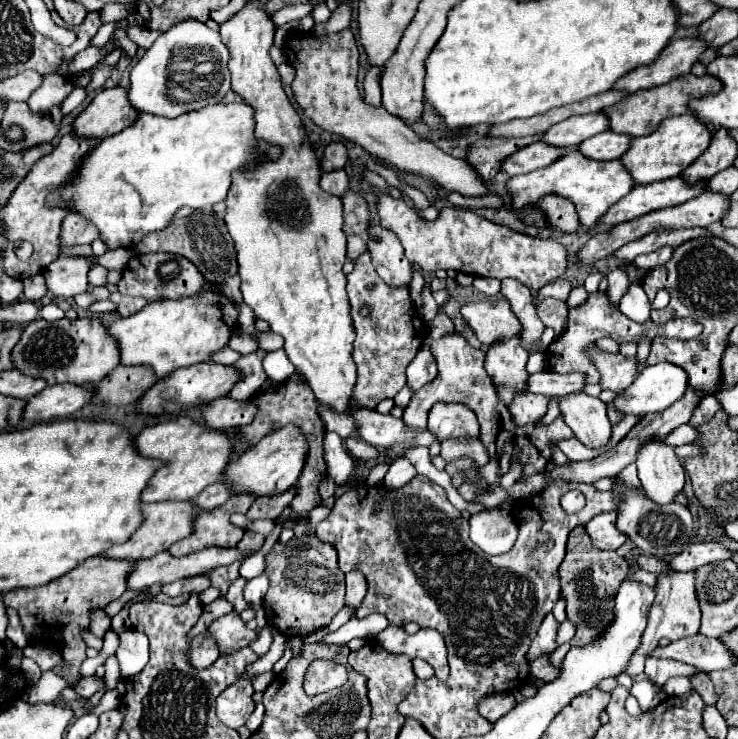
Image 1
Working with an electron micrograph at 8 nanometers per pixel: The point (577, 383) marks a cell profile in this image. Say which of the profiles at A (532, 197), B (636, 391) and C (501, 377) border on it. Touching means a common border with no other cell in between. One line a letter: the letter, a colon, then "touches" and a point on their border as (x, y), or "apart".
A: apart
B: apart
C: touches (527, 383)

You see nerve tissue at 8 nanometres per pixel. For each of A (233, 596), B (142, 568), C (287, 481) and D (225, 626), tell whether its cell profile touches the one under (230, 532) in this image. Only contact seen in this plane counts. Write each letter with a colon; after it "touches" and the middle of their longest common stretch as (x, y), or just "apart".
A: apart
B: touches (200, 549)
C: touches (246, 493)
D: apart

